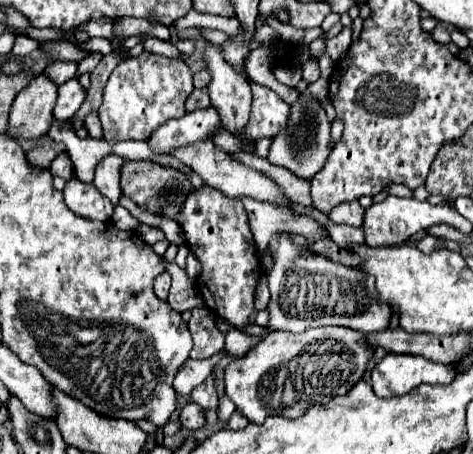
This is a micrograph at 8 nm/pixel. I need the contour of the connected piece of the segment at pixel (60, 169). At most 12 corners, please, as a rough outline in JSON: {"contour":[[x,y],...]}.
{"contour":[[60,153],[50,163],[50,173],[70,179],[72,161]]}

